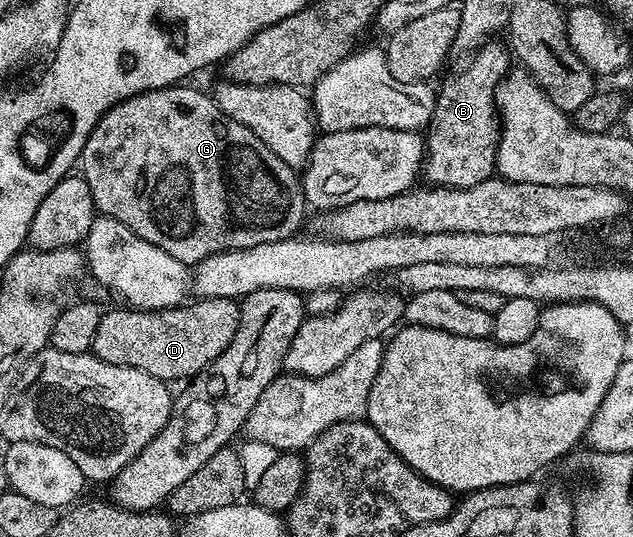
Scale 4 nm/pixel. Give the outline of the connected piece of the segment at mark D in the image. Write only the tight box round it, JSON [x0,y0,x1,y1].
[91,297,240,383]

